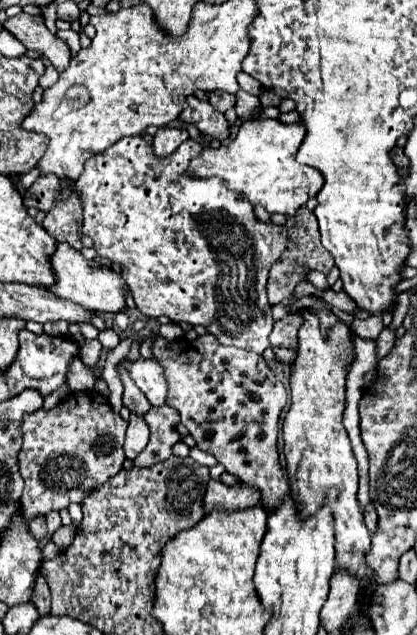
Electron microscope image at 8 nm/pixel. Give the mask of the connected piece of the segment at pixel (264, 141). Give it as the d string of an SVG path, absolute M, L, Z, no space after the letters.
M247 120L241 124L237 136L233 140L229 140L229 144L221 144L219 148L205 148L197 158L191 160L191 166L187 170L187 174L197 176L197 178L209 178L209 176L219 176L227 182L227 188L243 192L251 204L261 204L265 206L265 210L269 214L279 212L285 216L293 216L309 198L315 198L319 194L319 190L323 188L323 174L319 174L319 170L311 168L311 166L303 166L297 162L295 154L303 142L305 136L305 128L303 124L283 124L281 120Z

